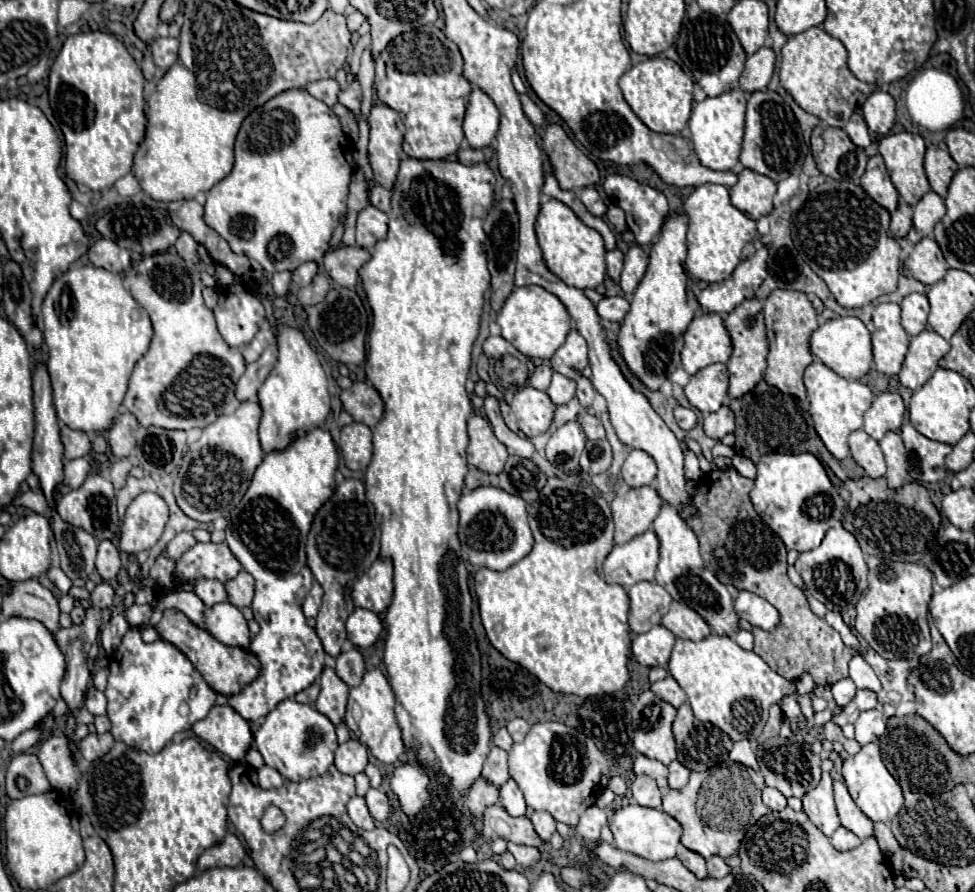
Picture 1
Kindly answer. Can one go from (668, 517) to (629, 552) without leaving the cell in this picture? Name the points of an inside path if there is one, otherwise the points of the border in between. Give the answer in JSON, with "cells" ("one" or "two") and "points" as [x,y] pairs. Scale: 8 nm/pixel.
{"cells":"two","points":[[652,529],[654,530],[654,533],[656,534],[656,537],[659,541],[659,563],[655,574],[655,582]]}

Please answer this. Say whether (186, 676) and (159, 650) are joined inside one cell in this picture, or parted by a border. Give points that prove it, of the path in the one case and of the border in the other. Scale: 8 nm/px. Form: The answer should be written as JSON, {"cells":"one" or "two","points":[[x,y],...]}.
{"cells":"one","points":[[183,678],[177,671]]}

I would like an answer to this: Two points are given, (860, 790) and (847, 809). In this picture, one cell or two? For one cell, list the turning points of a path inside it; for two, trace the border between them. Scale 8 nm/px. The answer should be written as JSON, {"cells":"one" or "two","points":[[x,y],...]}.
{"cells":"two","points":[[844,780],[852,799],[854,799],[854,803],[858,805],[866,817],[875,822]]}

